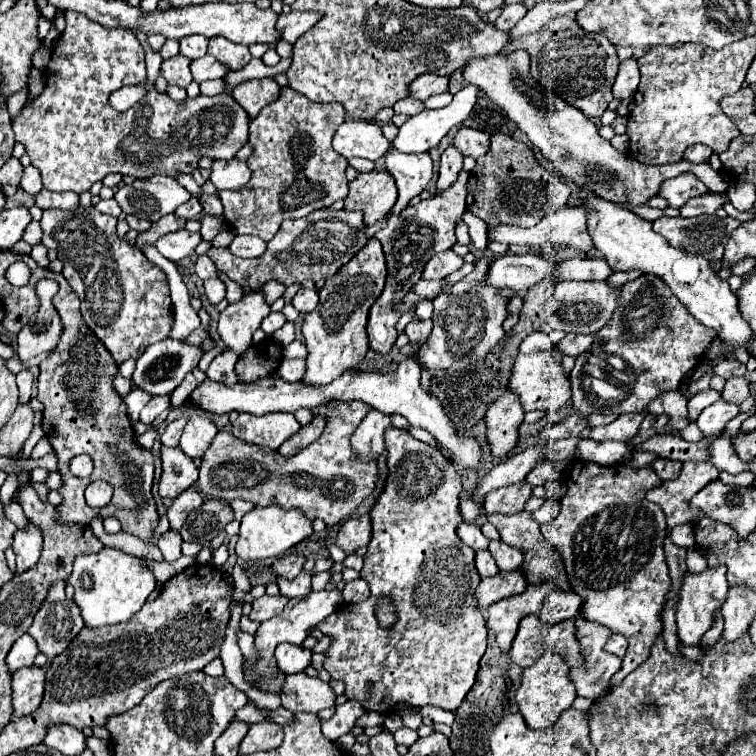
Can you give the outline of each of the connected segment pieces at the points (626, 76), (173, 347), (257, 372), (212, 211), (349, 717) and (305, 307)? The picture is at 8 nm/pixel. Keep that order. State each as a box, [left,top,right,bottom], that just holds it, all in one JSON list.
[[612,59,640,99],[130,339,202,395],[236,339,282,383],[198,195,222,217],[322,701,364,741],[292,287,318,313]]

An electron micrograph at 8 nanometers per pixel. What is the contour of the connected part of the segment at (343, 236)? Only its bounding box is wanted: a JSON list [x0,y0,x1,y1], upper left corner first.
[206,209,368,289]

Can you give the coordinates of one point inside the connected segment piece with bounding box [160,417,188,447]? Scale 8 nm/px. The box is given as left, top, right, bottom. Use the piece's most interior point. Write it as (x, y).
(171, 436)

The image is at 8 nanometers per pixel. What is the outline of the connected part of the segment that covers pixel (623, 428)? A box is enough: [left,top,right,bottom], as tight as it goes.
[588,413,644,441]

